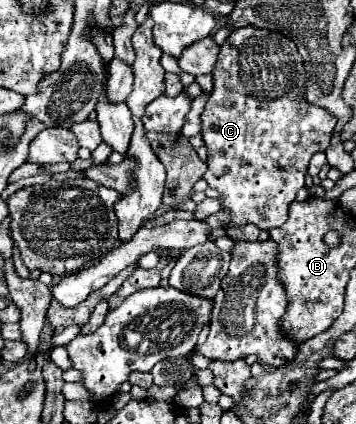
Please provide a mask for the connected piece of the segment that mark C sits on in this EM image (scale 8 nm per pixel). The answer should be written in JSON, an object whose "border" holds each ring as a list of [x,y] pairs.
{"border":[[[244,26],[244,28],[238,28],[234,30],[228,40],[222,44],[220,48],[220,54],[218,54],[218,62],[212,70],[212,82],[214,82],[214,90],[206,102],[206,110],[202,114],[202,140],[204,140],[204,146],[208,150],[208,170],[204,172],[204,180],[208,184],[208,188],[214,188],[216,192],[220,192],[218,200],[222,202],[222,210],[226,210],[230,214],[228,222],[224,222],[226,228],[232,228],[232,226],[244,226],[244,224],[256,224],[258,228],[262,230],[270,230],[270,228],[276,228],[280,224],[284,224],[288,220],[288,208],[290,204],[294,202],[296,198],[296,192],[300,188],[304,188],[304,176],[308,172],[308,162],[312,158],[312,154],[316,152],[324,152],[328,146],[330,146],[330,138],[332,138],[332,130],[336,126],[338,120],[334,120],[332,114],[328,114],[326,110],[314,106],[314,104],[308,104],[306,100],[302,100],[302,92],[304,92],[304,84],[306,84],[306,74],[304,74],[304,64],[302,64],[302,56],[298,54],[298,48],[296,44],[282,36],[280,32],[272,32],[272,30],[262,30],[262,28],[254,28],[254,26]]]}

